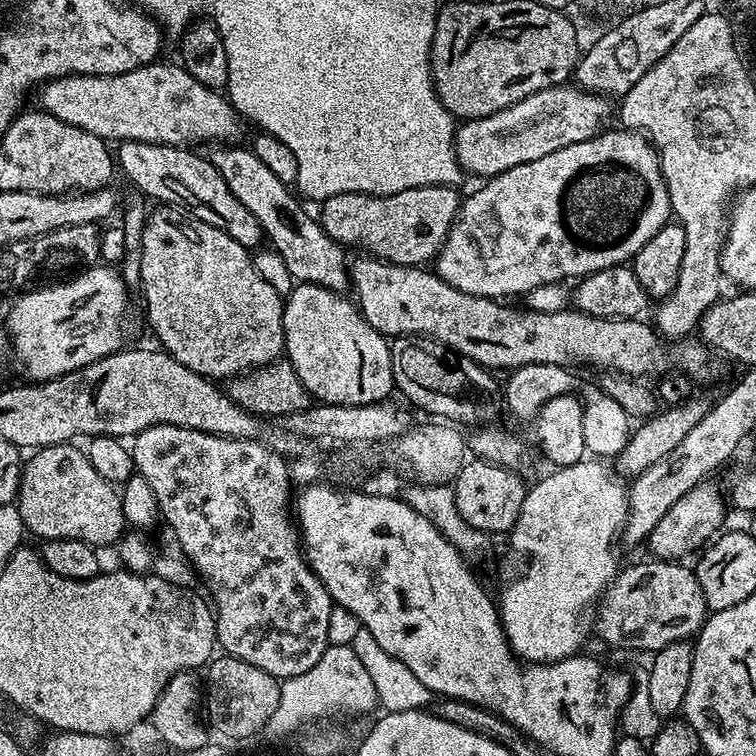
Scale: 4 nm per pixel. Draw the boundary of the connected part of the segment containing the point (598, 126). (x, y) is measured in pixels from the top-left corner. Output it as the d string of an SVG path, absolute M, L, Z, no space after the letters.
M579 86L547 88L506 110L461 123L456 129L456 157L465 173L484 176L480 178L501 176L514 166L534 162L534 158L546 158L554 150L600 135L609 127L611 116L613 119L614 104L609 97L585 92Z

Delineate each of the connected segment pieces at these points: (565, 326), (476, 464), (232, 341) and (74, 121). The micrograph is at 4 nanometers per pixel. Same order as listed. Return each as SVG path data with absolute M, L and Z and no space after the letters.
M367 254L357 255L357 260L353 259L350 264L350 288L354 295L355 303L360 309L360 313L366 318L366 322L370 322L370 326L374 326L384 335L385 338L399 338L401 336L429 336L431 340L436 340L440 344L444 344L447 348L452 348L456 352L460 352L466 358L470 358L475 364L479 364L482 368L489 370L497 370L496 368L508 368L507 370L515 370L520 367L530 366L531 363L556 363L565 366L575 366L574 364L593 364L596 368L604 368L608 372L618 372L622 376L633 376L635 378L653 378L659 377L661 374L667 373L669 369L675 366L679 371L691 376L693 381L700 382L704 380L712 372L712 360L709 349L703 343L695 342L696 344L688 344L692 342L680 342L675 346L670 347L667 339L661 338L658 335L657 329L651 323L643 324L643 319L637 318L634 320L607 320L606 318L598 318L590 316L587 312L579 310L571 310L572 312L523 312L520 308L507 308L507 303L501 302L499 299L491 296L475 296L474 294L466 294L462 290L458 290L454 286L450 286L443 280L442 277L436 275L435 271L429 270L424 266L413 266L410 264L390 264L387 260L377 260L375 256Z
M475 458L469 459L454 481L457 506L462 518L470 526L487 534L511 533L522 510L526 491L524 479L521 473L511 472L509 468L503 468L500 464L491 464Z
M160 206L148 218L148 225L142 234L142 270L140 271L139 287L144 290L144 304L148 307L148 324L156 331L160 339L159 347L173 356L182 366L198 374L209 377L216 382L224 382L234 376L250 372L254 368L270 364L281 357L284 349L284 306L283 297L259 274L252 261L253 253L243 248L230 234L218 230L218 226L210 226L196 216L189 216L187 212L175 206Z
M179 63L143 64L138 70L130 70L113 76L63 76L49 80L39 89L39 107L54 118L70 126L78 126L105 142L141 140L147 144L179 144L181 146L200 146L196 144L227 145L236 142L240 136L242 117L228 99L215 88L207 88L198 82Z

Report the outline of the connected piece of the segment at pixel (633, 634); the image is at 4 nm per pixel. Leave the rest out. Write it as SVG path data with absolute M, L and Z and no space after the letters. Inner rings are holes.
M655 558L649 561L649 564L632 564L617 571L616 579L605 588L598 601L594 612L594 632L616 648L641 648L648 654L655 654L672 643L691 641L708 619L710 609L695 571L689 565L687 568L687 563Z

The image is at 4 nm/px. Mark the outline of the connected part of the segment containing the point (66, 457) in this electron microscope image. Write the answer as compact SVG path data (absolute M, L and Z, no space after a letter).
M69 442L50 445L31 453L32 461L23 465L20 474L20 495L18 507L20 516L24 519L25 529L41 541L46 540L81 540L91 544L93 548L103 549L103 544L115 545L126 531L123 516L121 493L90 466L87 455L75 448L76 444Z

